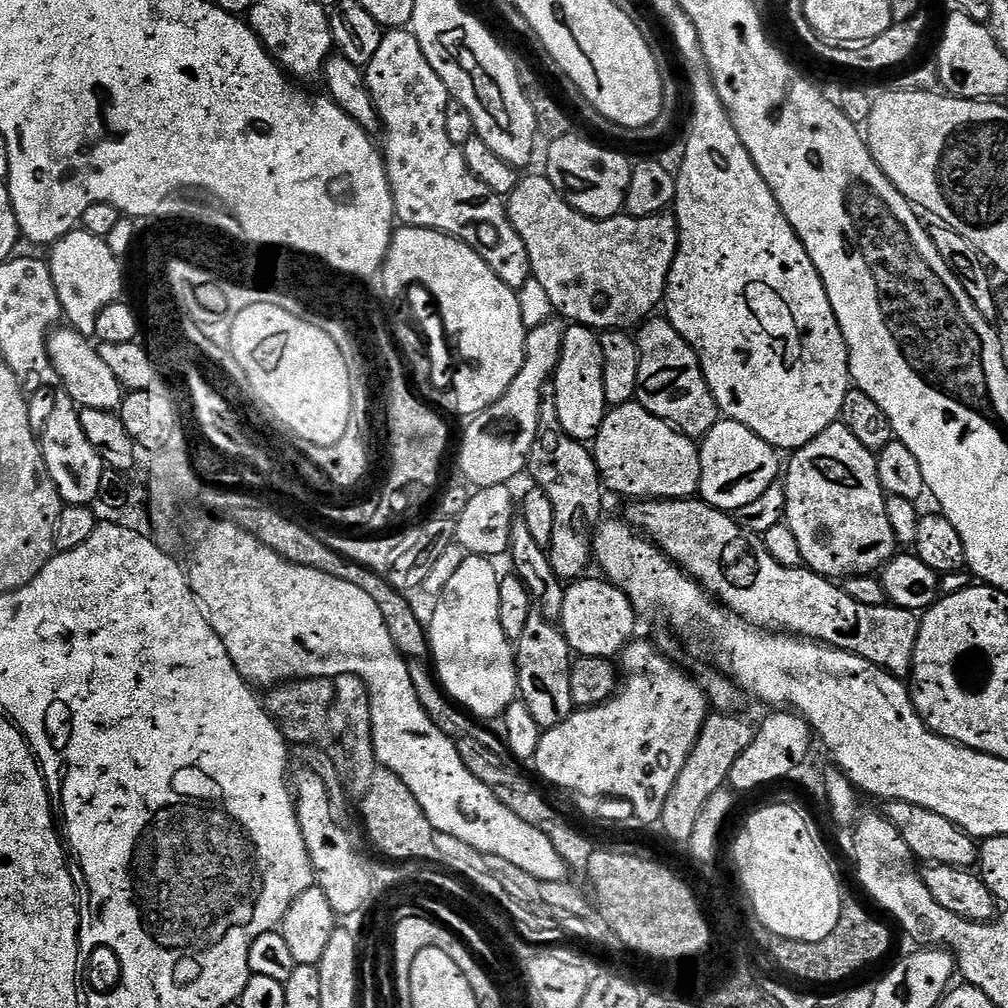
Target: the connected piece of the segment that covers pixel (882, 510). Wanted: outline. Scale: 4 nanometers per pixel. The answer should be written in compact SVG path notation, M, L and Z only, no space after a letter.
M837 422L830 425L822 434L818 434L818 438L814 438L806 446L795 449L791 456L792 461L789 464L787 461L786 471L782 476L785 494L784 520L790 526L790 530L794 530L794 538L798 542L798 550L802 550L803 567L809 568L812 572L817 572L820 576L827 576L833 582L843 582L850 576L870 576L879 573L884 565L893 556L897 555L898 543L894 532L890 528L890 522L887 521L886 493L878 478L878 466L876 465L874 453L866 450L866 446L862 446L862 442L858 442L858 438L854 438L854 434L850 434L847 426Z

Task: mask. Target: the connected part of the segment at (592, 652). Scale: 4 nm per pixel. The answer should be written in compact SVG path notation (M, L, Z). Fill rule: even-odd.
M604 578L588 579L573 580L565 587L565 601L558 627L577 657L593 656L595 660L619 657L625 646L637 635L638 613L621 588L614 587Z

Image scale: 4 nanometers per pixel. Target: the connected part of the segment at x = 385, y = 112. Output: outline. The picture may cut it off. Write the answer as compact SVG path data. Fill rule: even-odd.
M385 31L378 54L368 63L366 83L380 115L384 168L392 183L397 221L458 238L475 250L506 286L519 290L530 278L526 246L510 222L505 201L470 174L463 147L450 142L450 134L446 134L448 91L442 78L434 74L434 66L426 62L412 31Z

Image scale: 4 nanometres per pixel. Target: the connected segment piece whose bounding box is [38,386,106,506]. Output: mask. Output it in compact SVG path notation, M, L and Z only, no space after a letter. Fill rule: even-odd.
M63 386L48 400L48 413L44 416L44 425L39 425L38 439L42 458L46 462L46 470L50 470L50 478L54 478L54 486L58 490L65 505L91 505L98 494L98 482L102 482L102 474L106 470L103 458L90 446L90 438L82 431L80 408L72 401Z

